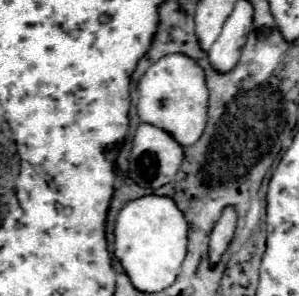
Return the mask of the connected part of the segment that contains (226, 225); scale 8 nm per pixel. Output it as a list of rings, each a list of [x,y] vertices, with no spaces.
[[[225,207],[221,219],[217,221],[217,225],[211,231],[211,241],[209,241],[209,257],[211,257],[211,265],[215,265],[219,261],[219,257],[225,253],[225,249],[229,247],[233,233],[235,233],[235,225],[237,225],[237,211],[235,207]]]

